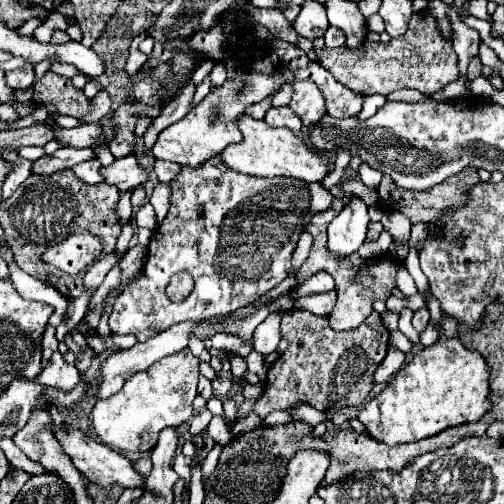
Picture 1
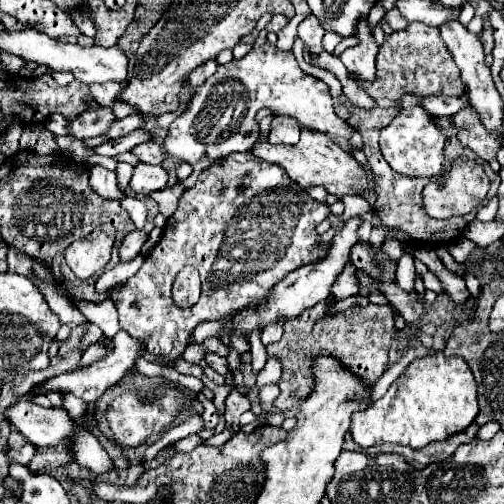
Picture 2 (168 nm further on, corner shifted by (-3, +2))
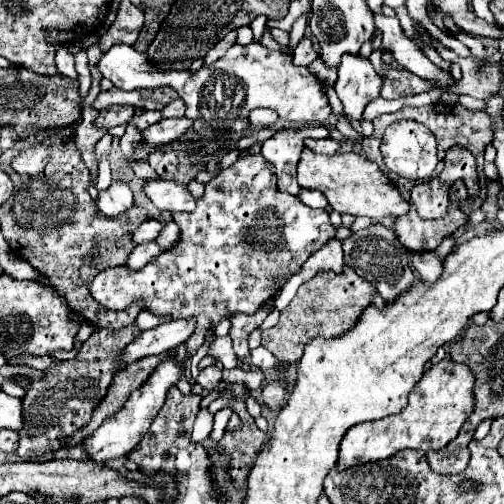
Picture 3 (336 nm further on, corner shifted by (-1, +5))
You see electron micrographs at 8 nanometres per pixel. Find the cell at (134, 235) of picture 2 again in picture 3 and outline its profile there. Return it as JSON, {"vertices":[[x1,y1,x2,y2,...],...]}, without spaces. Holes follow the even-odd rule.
{"vertices":[[147,220,139,226,139,230,133,234,133,242,143,244,143,242,151,242,157,238,157,234,163,230,163,224,159,220]]}

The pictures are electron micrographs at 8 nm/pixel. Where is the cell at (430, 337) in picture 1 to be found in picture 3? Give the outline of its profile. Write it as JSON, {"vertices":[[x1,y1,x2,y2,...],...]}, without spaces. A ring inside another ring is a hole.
{"vertices":[[417,252,413,254,413,266,419,272,421,280,435,282,443,270,443,260,433,252]]}

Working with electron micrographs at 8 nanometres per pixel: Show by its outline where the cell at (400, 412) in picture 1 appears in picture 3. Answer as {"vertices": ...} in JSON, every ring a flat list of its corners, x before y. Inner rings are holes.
{"vertices":[[449,358,433,364,423,378,415,384,409,394,409,404,401,410,399,416,389,416,379,422,363,422,353,426,339,448,339,470,351,466,387,460,401,450,443,450,453,438,457,438,463,422,473,410,473,384,475,378,465,364,451,362]]}

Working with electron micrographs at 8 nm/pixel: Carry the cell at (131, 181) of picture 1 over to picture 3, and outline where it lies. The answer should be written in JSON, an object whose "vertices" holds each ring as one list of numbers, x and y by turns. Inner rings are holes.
{"vertices":[[149,180,145,184,145,192,151,202,169,212,191,212,195,210,195,198,187,190,187,186,177,184,173,180]]}

